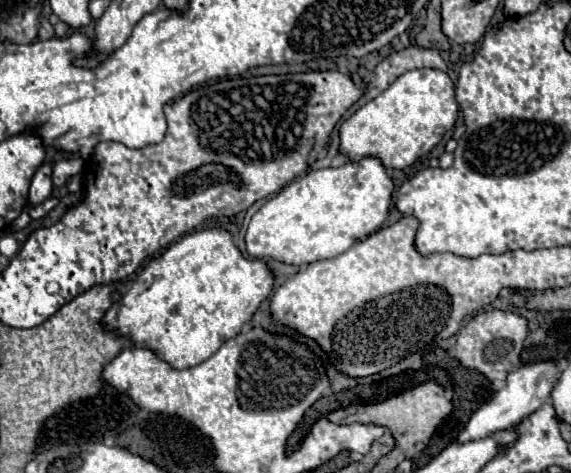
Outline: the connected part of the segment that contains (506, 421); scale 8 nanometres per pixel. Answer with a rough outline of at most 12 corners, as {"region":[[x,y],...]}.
{"region":[[555,362],[519,364],[491,383],[457,442],[487,438],[549,402]]}

